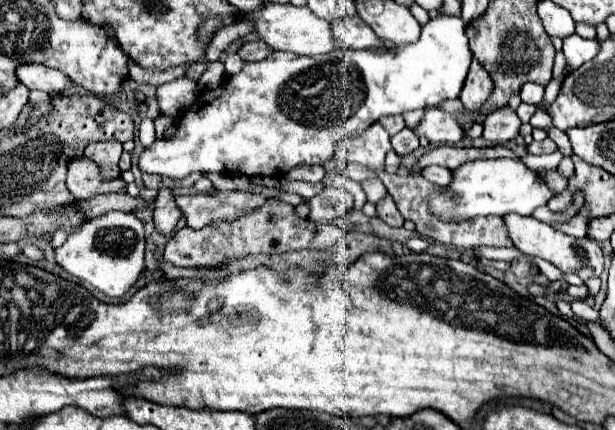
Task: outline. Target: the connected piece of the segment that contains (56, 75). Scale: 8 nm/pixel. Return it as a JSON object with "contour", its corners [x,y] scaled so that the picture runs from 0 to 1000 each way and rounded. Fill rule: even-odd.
{"contour":[[[47,147],[28,160],[31,188],[47,207],[67,207],[80,221],[109,221],[119,207],[119,188],[96,160]]]}

